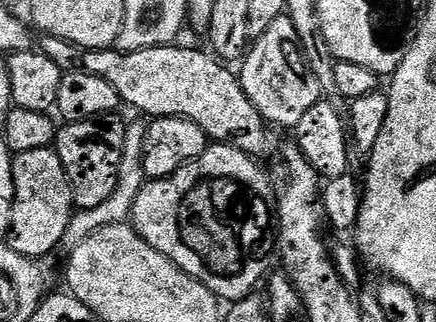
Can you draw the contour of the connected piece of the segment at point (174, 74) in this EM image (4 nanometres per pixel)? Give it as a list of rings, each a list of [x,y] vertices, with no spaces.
[[[45,34],[39,35],[36,40],[37,47],[63,74],[73,72],[87,72],[96,74],[96,78],[104,78],[112,90],[116,90],[119,101],[138,112],[143,112],[146,118],[157,118],[159,116],[179,116],[185,120],[196,122],[200,130],[206,132],[207,137],[214,142],[232,142],[235,148],[246,152],[255,158],[272,158],[277,155],[280,147],[276,142],[275,129],[267,124],[266,119],[252,106],[248,94],[244,94],[242,81],[237,75],[229,72],[223,61],[215,58],[209,51],[197,52],[194,48],[178,48],[168,44],[160,44],[156,48],[141,48],[135,52],[120,52],[114,48],[92,48],[80,50],[76,45],[69,44],[67,40],[61,40],[55,36]]]

